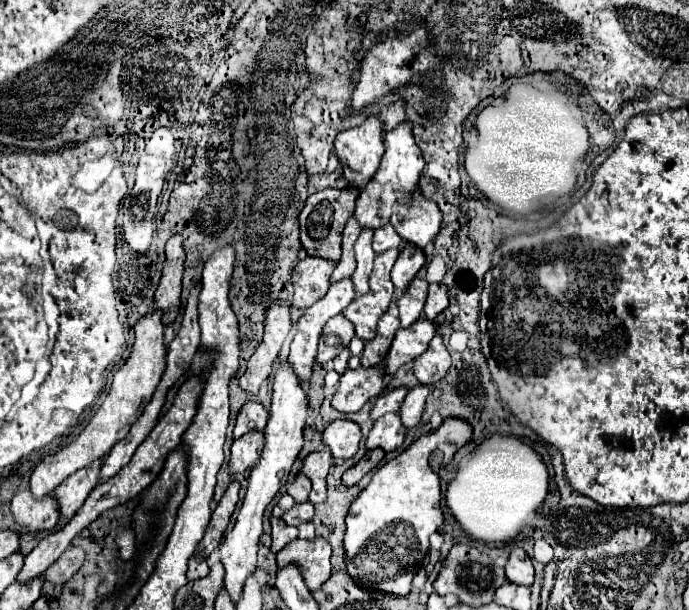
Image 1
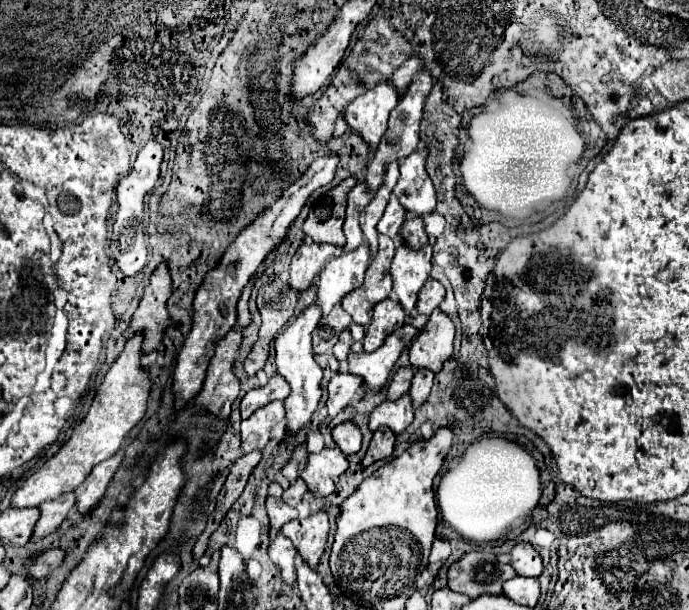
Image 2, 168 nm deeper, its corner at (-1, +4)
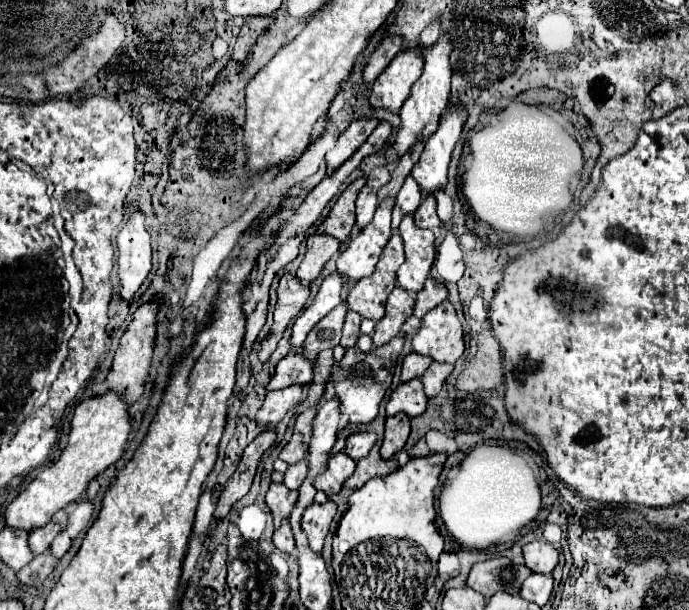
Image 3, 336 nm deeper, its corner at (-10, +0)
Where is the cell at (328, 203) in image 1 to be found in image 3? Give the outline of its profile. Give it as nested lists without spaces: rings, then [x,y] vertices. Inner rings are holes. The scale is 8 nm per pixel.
[[[358,178],[354,180],[336,200],[336,204],[332,206],[330,214],[324,218],[324,222],[318,226],[320,234],[330,234],[334,238],[338,238],[340,242],[346,242],[350,236],[350,230],[356,222],[354,216],[354,202],[358,192],[362,190],[362,186],[366,184],[366,178]]]

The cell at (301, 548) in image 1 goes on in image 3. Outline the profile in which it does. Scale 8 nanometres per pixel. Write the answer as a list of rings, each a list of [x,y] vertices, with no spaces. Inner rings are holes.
[[[330,500],[326,504],[312,504],[304,510],[300,526],[302,526],[304,534],[308,536],[310,548],[316,554],[322,554],[324,538],[328,534],[328,528],[330,528],[330,522],[334,520],[334,516],[336,516],[336,504]]]

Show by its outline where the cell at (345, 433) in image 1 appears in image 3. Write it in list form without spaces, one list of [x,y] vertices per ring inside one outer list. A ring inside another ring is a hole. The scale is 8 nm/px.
[[[366,430],[364,432],[354,432],[354,434],[348,436],[344,452],[352,460],[360,460],[360,458],[364,458],[370,452],[374,442],[376,442],[376,434],[374,432],[366,432]]]

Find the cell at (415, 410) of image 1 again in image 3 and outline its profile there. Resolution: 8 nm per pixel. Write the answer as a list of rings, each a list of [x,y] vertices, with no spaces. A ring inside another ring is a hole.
[[[432,362],[426,370],[426,374],[422,376],[422,384],[424,384],[424,394],[426,398],[434,398],[440,390],[442,390],[442,384],[446,382],[446,378],[452,374],[452,368],[450,364],[442,364],[442,362]]]

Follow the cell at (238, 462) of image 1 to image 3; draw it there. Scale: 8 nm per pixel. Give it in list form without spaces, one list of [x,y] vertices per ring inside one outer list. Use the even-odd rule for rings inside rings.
[[[288,386],[286,390],[268,392],[262,408],[256,414],[256,424],[262,430],[274,428],[300,402],[300,398],[302,398],[302,388],[300,386]]]

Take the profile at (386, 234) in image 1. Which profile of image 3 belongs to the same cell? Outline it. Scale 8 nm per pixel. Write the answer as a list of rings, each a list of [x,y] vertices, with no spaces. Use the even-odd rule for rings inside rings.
[[[408,176],[402,190],[396,196],[396,204],[392,212],[392,230],[398,230],[402,218],[412,216],[420,206],[420,202],[422,202],[422,192],[418,190],[418,184]]]

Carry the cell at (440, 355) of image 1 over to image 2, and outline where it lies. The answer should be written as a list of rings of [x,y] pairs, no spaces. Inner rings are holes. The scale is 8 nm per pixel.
[[[439,308],[433,310],[427,324],[409,346],[409,360],[413,368],[429,368],[439,372],[443,362],[453,354],[455,326]]]

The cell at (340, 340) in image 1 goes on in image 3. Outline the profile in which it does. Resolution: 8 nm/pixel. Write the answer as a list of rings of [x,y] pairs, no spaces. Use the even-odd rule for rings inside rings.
[[[338,304],[326,318],[322,318],[322,322],[318,322],[318,326],[310,332],[310,338],[306,338],[306,356],[312,356],[312,352],[318,354],[326,348],[336,348],[340,344],[346,312],[348,306]]]

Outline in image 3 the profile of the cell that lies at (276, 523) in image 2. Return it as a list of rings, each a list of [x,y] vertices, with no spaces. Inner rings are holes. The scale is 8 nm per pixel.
[[[274,484],[270,486],[268,494],[266,494],[266,504],[268,508],[272,510],[272,516],[274,516],[274,526],[280,528],[282,520],[290,518],[294,506],[296,506],[296,500],[298,500],[298,492],[292,492],[288,490],[284,484]]]

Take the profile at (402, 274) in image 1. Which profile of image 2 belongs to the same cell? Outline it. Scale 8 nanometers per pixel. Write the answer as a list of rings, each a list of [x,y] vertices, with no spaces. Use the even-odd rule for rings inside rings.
[[[413,216],[407,218],[407,222],[401,226],[399,236],[411,248],[421,248],[429,242],[429,236],[423,228],[423,218],[413,218]]]

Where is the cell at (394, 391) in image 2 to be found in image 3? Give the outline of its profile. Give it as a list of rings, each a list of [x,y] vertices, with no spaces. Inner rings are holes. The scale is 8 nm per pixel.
[[[408,354],[406,358],[404,358],[404,364],[402,364],[402,376],[400,376],[400,380],[402,382],[410,382],[410,380],[414,380],[414,378],[422,378],[422,374],[426,372],[426,368],[430,366],[430,358],[426,358],[426,356],[420,356],[420,354]]]

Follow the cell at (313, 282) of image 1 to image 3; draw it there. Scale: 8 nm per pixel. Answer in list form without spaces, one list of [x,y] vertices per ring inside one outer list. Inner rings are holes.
[[[310,234],[306,240],[306,254],[300,262],[296,276],[302,282],[314,282],[322,272],[324,264],[338,252],[340,242],[326,234]]]

